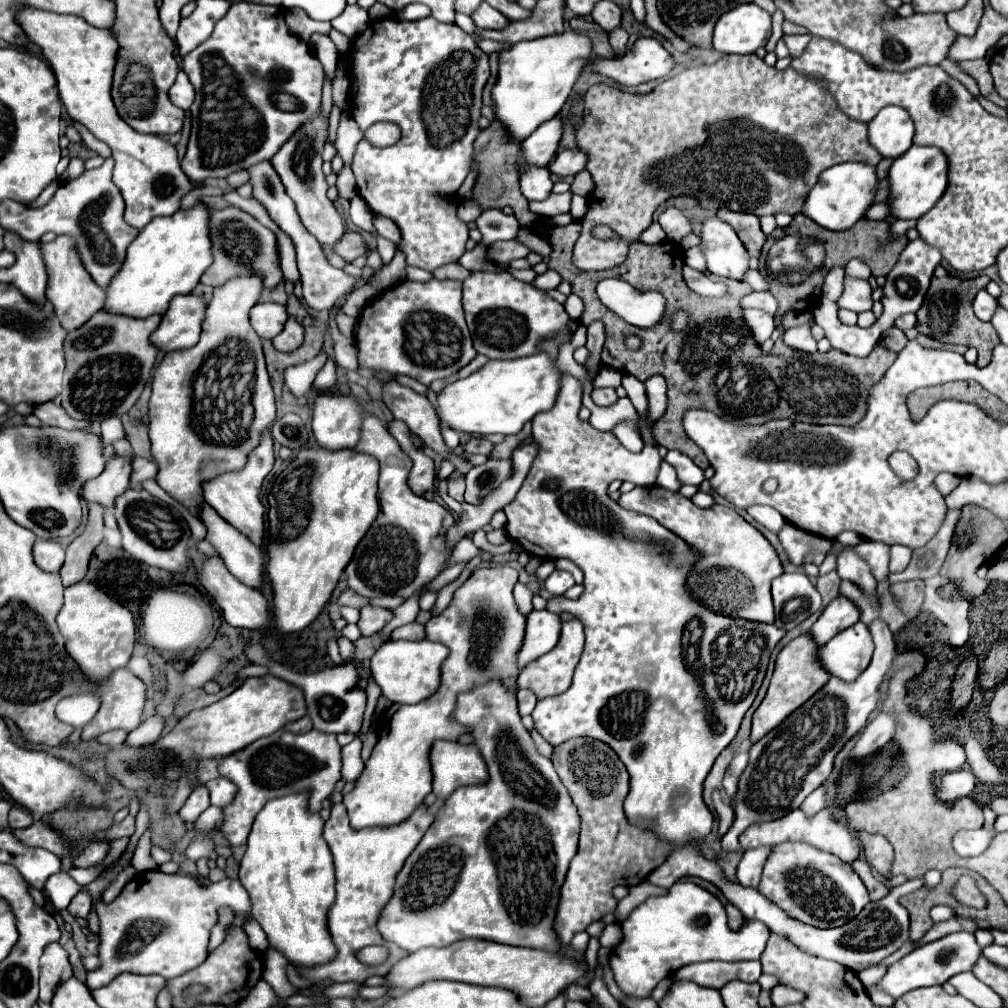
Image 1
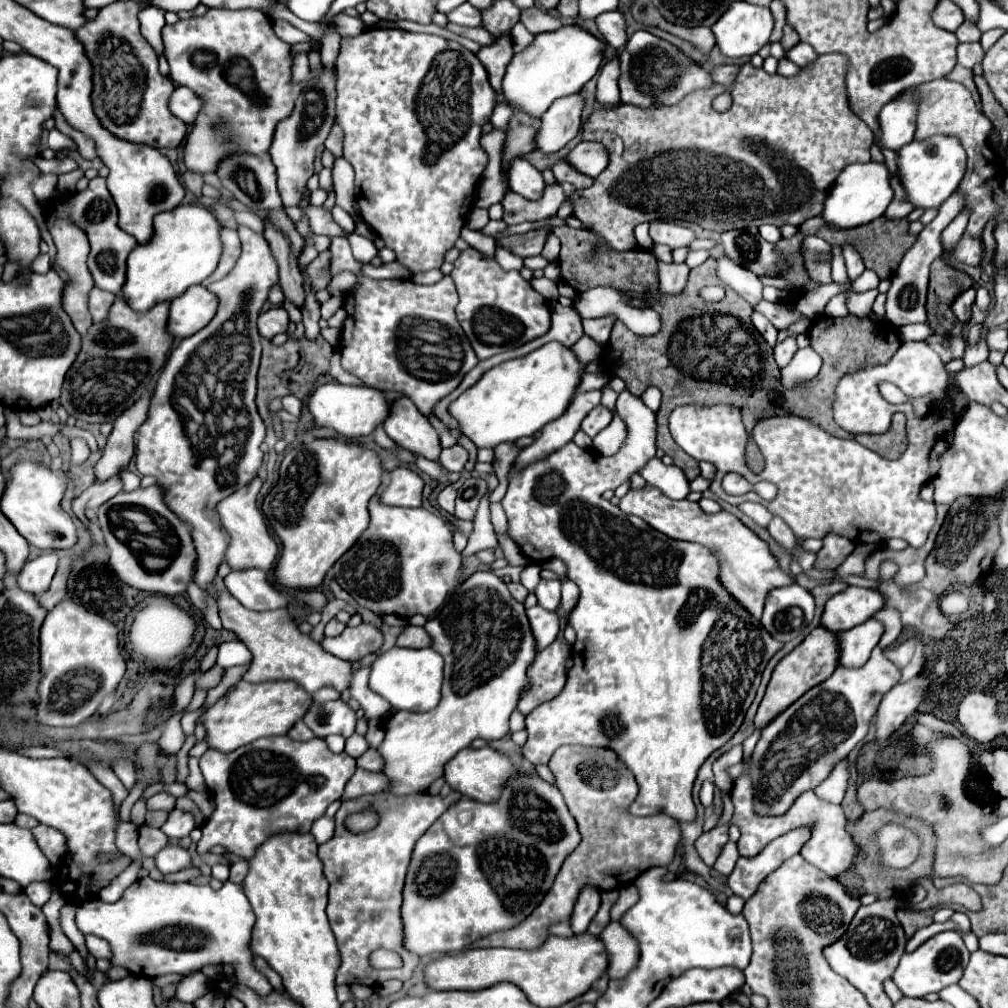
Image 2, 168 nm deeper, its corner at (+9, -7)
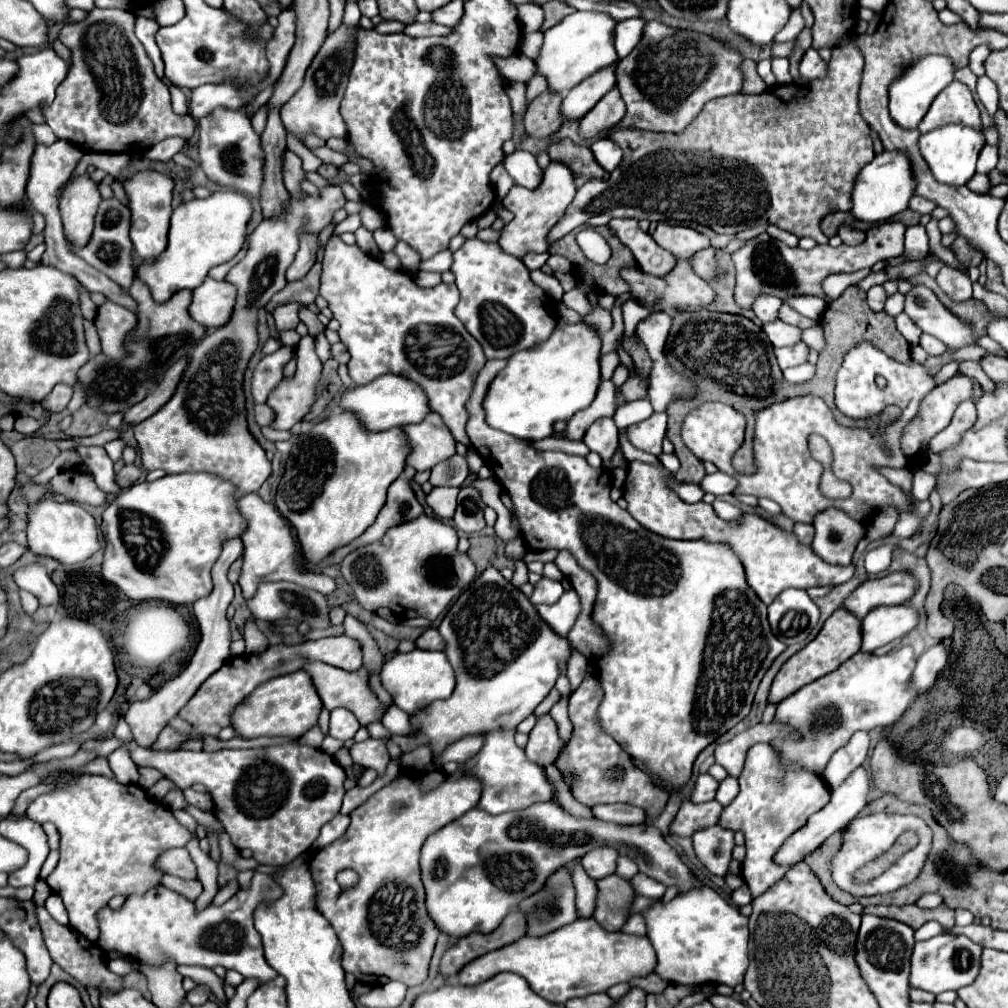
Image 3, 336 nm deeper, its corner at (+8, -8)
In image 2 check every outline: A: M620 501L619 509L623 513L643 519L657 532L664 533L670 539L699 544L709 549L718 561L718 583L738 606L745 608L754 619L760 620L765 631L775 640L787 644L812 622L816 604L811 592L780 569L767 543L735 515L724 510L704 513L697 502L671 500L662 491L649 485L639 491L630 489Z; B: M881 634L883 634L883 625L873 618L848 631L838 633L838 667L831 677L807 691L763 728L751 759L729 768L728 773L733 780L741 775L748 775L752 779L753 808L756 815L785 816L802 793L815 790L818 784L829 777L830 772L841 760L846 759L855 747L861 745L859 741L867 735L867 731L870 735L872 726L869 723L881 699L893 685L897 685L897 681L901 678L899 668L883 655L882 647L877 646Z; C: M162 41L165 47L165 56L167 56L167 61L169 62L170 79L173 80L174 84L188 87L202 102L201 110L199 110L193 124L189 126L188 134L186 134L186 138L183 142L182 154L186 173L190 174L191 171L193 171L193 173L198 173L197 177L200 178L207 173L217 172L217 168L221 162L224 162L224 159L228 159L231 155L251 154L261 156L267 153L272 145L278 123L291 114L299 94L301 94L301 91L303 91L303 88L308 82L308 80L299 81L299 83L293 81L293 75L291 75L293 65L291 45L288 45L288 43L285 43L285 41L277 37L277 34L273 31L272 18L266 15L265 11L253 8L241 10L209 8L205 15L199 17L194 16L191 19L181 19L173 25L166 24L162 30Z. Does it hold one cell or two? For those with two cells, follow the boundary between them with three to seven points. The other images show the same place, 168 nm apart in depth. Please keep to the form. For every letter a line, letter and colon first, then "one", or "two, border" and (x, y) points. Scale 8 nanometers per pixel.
A: two, border (794, 582), (777, 586), (766, 595), (760, 620)
B: two, border (876, 646), (861, 666), (855, 669), (838, 667)
C: one

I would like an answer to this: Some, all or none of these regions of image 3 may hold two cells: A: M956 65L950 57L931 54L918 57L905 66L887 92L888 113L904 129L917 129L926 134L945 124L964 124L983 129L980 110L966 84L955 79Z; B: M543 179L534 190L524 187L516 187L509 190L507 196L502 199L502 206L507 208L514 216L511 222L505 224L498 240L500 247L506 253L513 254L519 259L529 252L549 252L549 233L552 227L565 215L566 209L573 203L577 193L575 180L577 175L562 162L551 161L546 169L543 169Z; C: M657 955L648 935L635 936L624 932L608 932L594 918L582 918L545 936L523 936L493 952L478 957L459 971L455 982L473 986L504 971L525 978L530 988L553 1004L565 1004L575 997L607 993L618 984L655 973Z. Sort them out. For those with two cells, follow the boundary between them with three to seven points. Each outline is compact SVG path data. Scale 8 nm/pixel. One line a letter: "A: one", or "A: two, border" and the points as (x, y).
A: two, border (955, 79), (931, 102), (929, 108), (919, 121), (917, 128)
B: one
C: one

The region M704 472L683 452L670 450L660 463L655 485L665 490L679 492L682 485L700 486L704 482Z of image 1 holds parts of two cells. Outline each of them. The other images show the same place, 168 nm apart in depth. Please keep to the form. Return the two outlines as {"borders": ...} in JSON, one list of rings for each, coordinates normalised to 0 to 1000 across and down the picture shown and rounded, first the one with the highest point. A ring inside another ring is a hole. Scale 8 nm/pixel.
{"borders":[[[[665,446],[662,448],[659,456],[664,458],[670,465],[673,475],[678,481],[694,482],[699,476],[698,468],[688,460],[678,448]]],[[[659,455],[657,456],[657,459],[655,459],[655,465],[652,473],[650,481],[657,483],[660,486],[674,488],[675,483],[678,481],[673,475],[669,463]]]]}

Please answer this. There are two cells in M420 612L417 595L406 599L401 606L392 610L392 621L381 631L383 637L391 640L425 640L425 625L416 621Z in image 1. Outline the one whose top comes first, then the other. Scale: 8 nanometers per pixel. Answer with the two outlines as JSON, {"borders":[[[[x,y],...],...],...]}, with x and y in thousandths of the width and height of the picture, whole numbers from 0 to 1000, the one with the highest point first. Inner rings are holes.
{"borders":[[[[414,590],[403,594],[398,601],[389,605],[389,616],[386,619],[383,619],[378,626],[380,632],[387,633],[388,627],[390,627],[393,623],[413,616],[413,612],[415,612],[417,607],[418,604],[416,603]]],[[[414,616],[397,621],[388,627],[388,635],[418,636],[423,634],[422,620]]]]}

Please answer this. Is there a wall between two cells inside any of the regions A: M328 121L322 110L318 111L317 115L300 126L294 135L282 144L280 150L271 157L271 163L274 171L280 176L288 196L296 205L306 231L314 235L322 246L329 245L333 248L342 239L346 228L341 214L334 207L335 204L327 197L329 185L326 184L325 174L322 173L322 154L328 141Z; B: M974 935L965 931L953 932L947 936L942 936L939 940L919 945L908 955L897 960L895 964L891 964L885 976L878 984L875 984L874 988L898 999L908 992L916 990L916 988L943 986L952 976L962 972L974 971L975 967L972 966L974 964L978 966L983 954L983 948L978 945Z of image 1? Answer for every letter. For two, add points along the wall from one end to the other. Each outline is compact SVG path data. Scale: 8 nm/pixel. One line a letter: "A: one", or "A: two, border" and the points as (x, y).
A: one
B: one

